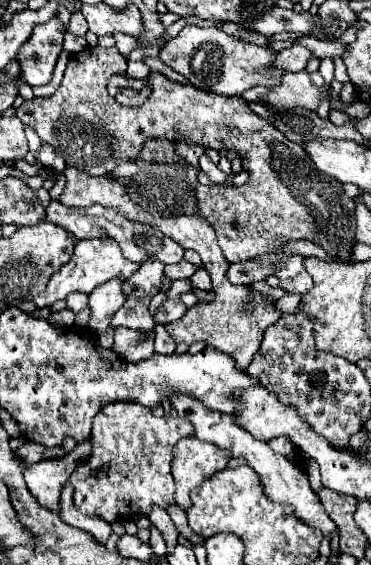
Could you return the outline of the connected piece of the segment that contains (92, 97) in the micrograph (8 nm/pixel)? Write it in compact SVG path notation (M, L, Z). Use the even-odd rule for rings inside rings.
M115 46L85 48L69 56L69 64L57 92L49 98L33 98L23 102L17 108L17 116L25 126L31 126L43 142L51 144L55 154L59 154L67 162L67 166L75 166L77 170L83 170L91 176L107 176L113 170L115 162L133 162L141 146L151 138L183 138L183 142L203 142L203 146L215 150L221 150L223 146L227 150L237 150L242 169L249 175L241 188L215 188L201 184L197 186L199 214L205 216L215 228L223 256L229 262L243 262L261 254L281 252L287 242L295 240L311 240L321 246L329 256L341 262L351 260L351 252L355 246L355 200L345 194L341 182L335 182L335 178L327 178L327 174L319 174L319 170L315 170L315 164L307 158L303 146L289 142L267 120L259 118L249 108L247 100L243 100L241 96L221 96L199 90L195 86L179 84L169 80L161 72L151 70L151 74L145 78L145 84L151 88L149 98L139 108L127 108L121 106L107 92L107 84L115 74L127 76L127 60L119 54Z

